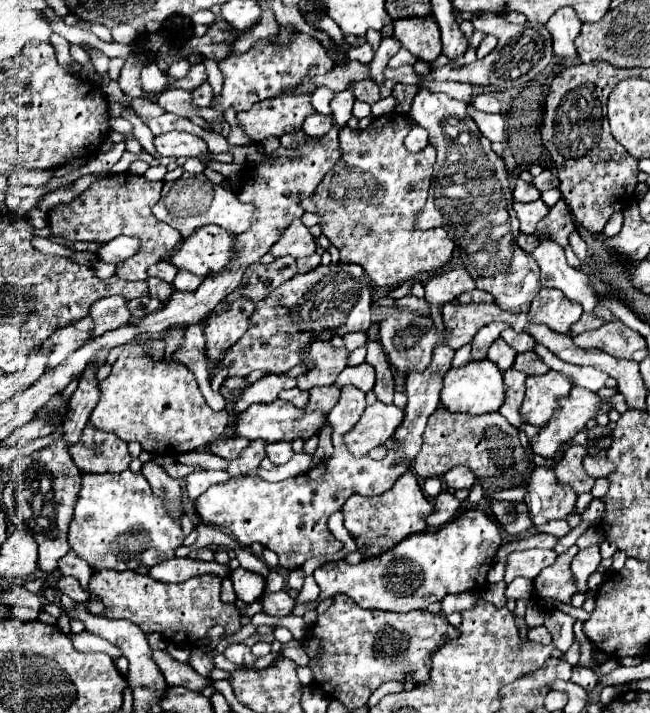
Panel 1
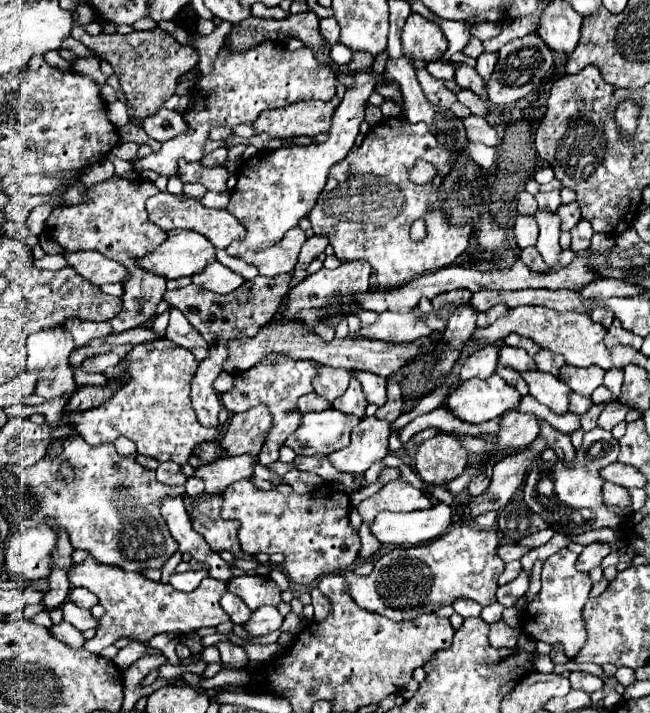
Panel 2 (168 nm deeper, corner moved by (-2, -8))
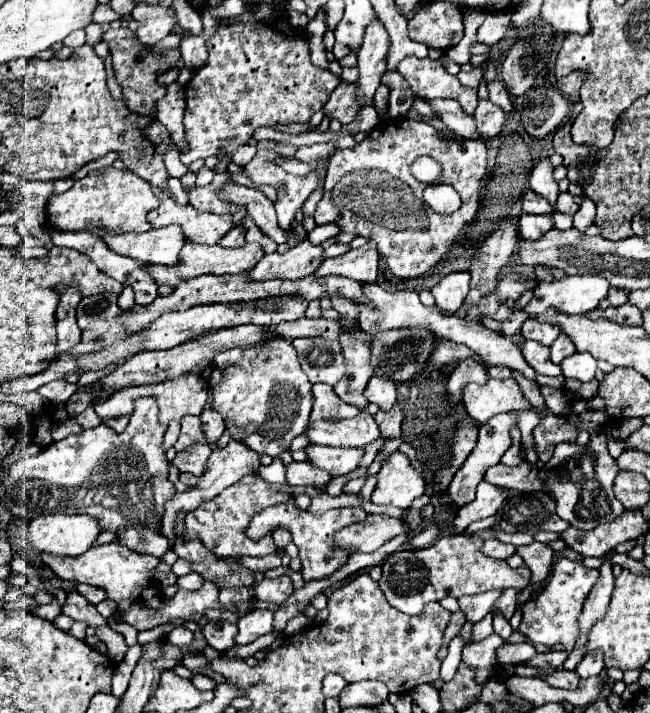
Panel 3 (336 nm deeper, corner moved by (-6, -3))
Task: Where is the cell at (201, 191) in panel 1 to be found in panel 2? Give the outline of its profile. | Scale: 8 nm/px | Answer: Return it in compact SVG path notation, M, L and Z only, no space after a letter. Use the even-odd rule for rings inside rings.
M157 193L153 197L147 199L147 213L149 219L159 225L163 231L171 231L171 229L191 229L201 233L203 237L207 237L215 249L225 249L229 247L229 243L233 239L239 239L245 235L245 227L239 223L237 217L233 217L227 209L205 209L197 199L187 197L187 195L171 195L171 193ZM185 197L185 199L179 199Z

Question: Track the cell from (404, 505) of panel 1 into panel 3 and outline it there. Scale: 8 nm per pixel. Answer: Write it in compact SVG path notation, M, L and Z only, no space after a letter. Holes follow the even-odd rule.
M395 452L379 470L379 482L371 496L373 504L409 508L411 502L425 494L425 480L411 468L405 454Z

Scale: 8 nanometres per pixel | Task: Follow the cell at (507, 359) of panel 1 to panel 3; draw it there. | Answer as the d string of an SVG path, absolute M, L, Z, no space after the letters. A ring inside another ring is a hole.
M525 340L525 344L521 346L521 352L523 352L525 360L537 370L537 374L545 374L545 376L561 374L561 368L549 360L547 346L541 346L539 342L533 342L533 340Z

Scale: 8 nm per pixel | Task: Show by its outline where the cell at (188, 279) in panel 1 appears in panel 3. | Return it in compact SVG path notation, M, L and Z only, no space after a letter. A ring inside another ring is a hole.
M305 240L295 248L287 250L285 254L267 254L251 272L247 272L247 278L255 282L265 282L273 278L299 280L315 272L315 268L323 262L321 254L321 246L313 246L309 240Z

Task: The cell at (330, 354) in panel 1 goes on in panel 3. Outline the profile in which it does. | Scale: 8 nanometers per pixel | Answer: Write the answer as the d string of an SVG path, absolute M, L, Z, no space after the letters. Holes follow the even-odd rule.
M275 338L267 350L227 350L219 352L213 362L223 370L223 382L213 386L213 404L225 418L233 438L245 442L251 450L271 458L285 452L293 438L305 432L313 406L311 382L299 366L291 340Z

